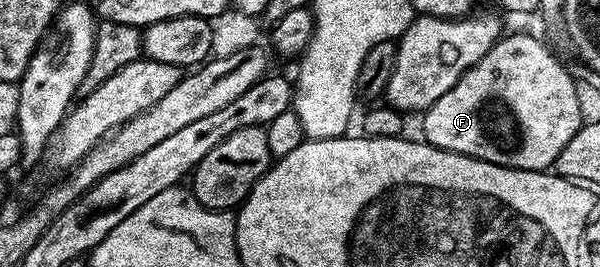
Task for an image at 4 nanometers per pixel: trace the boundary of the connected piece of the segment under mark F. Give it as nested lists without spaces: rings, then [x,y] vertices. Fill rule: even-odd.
[[[522,32],[515,36],[503,35],[476,66],[458,79],[448,94],[436,98],[434,105],[421,113],[425,143],[505,168],[529,172],[553,169],[556,158],[560,158],[560,150],[572,142],[583,125],[576,88],[575,77],[570,77],[569,70],[536,37],[525,36]]]

